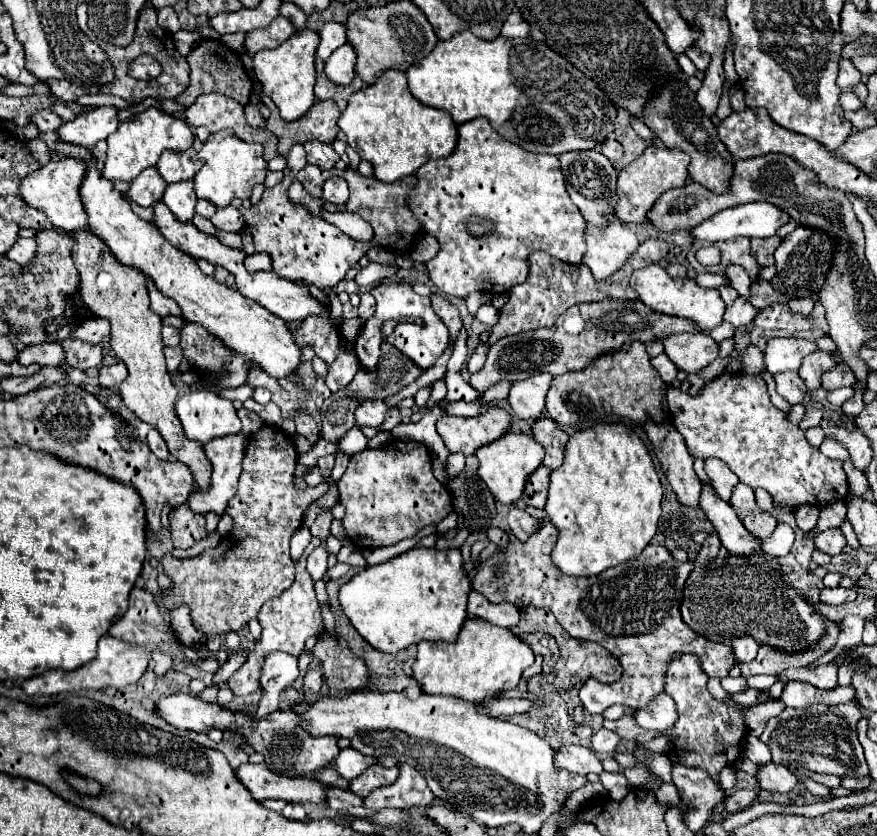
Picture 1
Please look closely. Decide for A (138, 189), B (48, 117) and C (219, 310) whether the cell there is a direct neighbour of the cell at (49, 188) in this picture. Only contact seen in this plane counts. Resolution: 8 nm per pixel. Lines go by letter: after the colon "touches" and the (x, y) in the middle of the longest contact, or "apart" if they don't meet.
A: apart
B: apart
C: touches (80, 184)

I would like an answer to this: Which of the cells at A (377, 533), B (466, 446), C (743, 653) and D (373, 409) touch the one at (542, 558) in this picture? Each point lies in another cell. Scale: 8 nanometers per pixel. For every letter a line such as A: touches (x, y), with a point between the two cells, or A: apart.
A: apart
B: apart
C: touches (733, 654)
D: apart

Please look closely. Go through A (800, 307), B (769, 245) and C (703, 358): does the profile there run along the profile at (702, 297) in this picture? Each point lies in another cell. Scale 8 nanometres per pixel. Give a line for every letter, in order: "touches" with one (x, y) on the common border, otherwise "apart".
A: apart
B: apart
C: touches (701, 331)

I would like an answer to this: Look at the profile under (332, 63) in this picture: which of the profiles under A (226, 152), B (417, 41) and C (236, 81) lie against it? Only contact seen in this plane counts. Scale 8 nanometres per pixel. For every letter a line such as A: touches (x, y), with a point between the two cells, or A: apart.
A: apart
B: touches (356, 55)
C: apart

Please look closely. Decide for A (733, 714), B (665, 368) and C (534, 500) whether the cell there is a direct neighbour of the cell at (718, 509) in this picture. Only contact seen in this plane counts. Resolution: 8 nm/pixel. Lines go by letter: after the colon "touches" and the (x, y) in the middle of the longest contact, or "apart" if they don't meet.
A: apart
B: apart
C: apart

